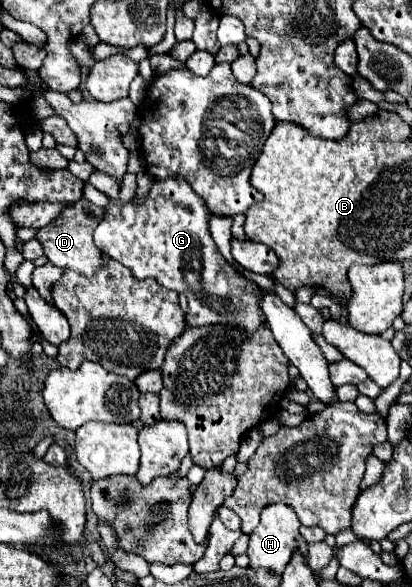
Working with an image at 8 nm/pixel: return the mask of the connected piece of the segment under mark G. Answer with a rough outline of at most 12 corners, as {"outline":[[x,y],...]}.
{"outline":[[184,177],[108,197],[98,249],[188,297],[190,327],[264,325],[262,291],[222,257]]}

